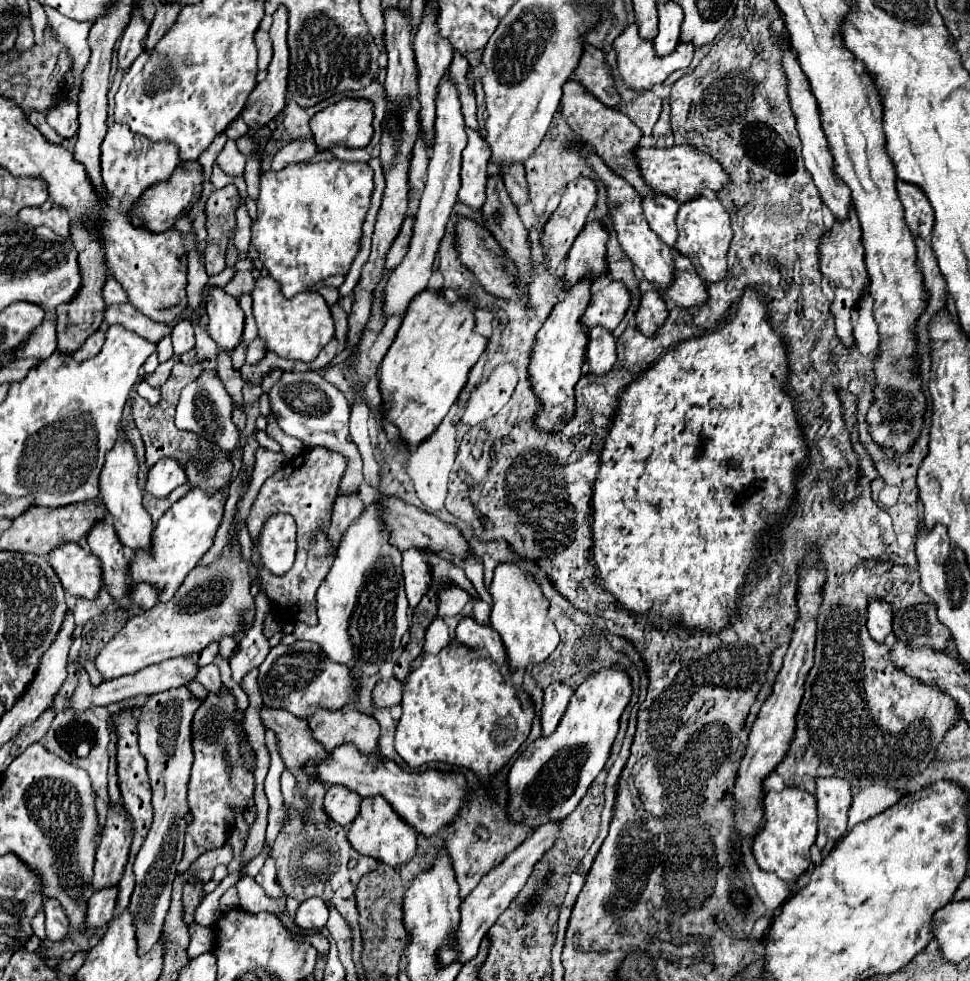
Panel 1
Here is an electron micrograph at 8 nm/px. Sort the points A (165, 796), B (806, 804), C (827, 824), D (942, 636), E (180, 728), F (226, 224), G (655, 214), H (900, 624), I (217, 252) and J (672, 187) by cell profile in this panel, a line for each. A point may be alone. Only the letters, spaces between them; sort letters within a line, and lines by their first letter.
A E
B
C
D H
F I
G
J

